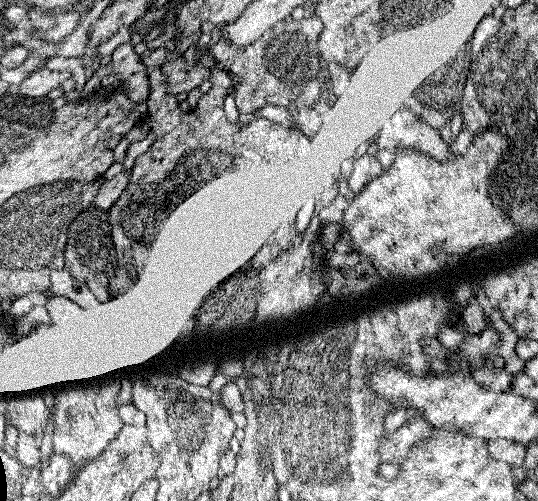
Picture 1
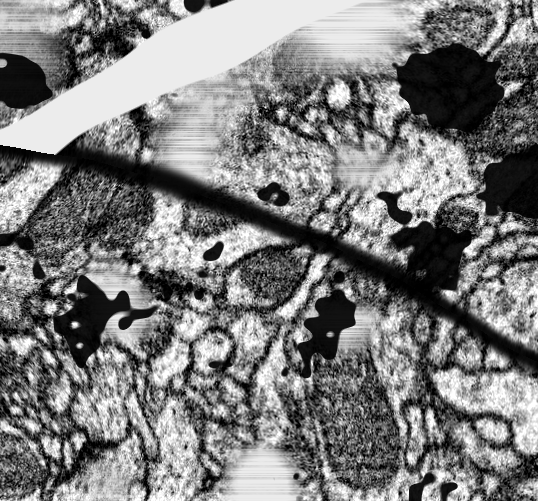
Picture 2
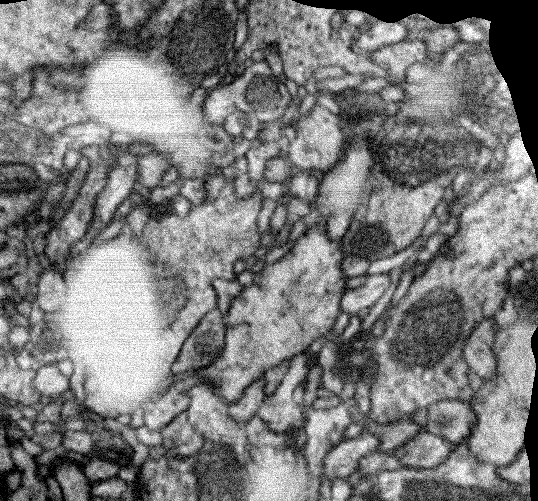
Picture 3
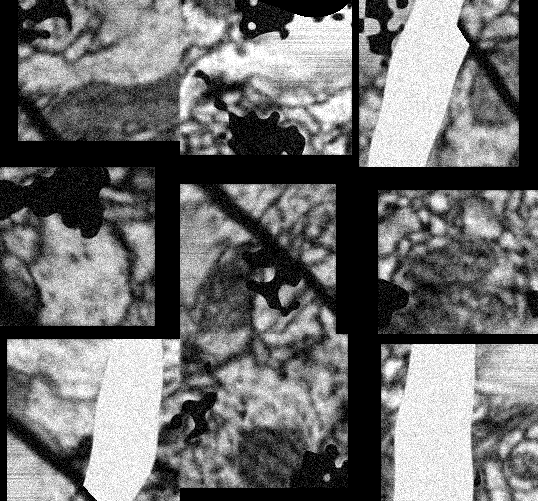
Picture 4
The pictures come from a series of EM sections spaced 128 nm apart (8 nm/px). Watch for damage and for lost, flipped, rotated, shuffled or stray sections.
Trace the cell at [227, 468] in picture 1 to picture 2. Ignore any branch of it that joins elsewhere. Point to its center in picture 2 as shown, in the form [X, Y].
[216, 441]

